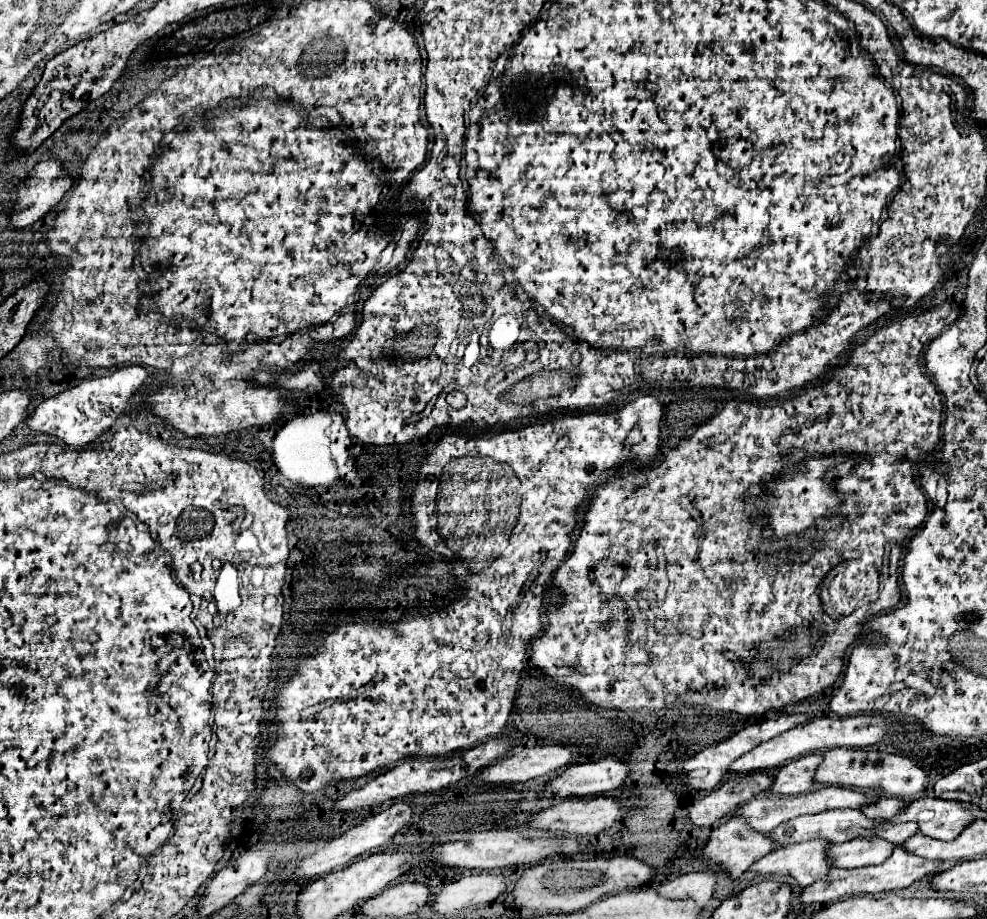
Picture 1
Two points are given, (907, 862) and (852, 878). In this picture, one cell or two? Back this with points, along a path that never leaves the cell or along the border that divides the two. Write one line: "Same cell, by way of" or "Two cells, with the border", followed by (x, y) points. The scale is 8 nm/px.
Same cell, by way of (879, 871)

